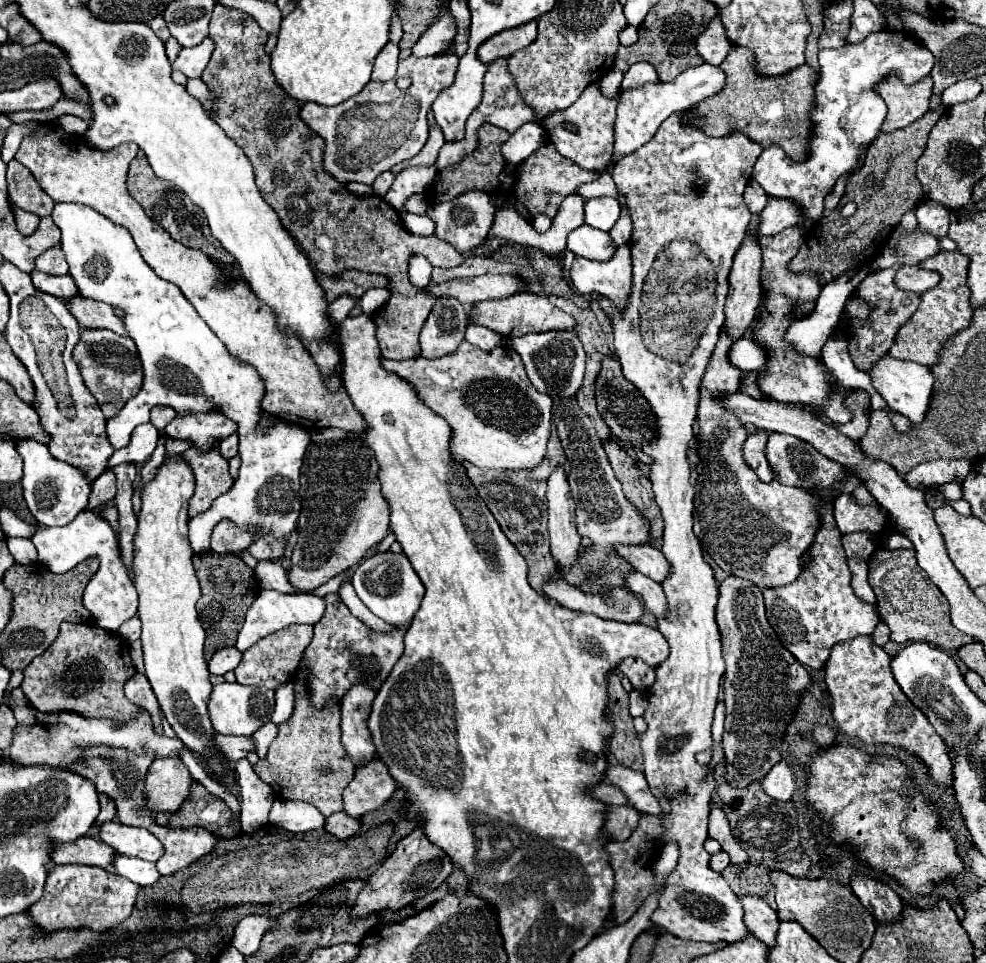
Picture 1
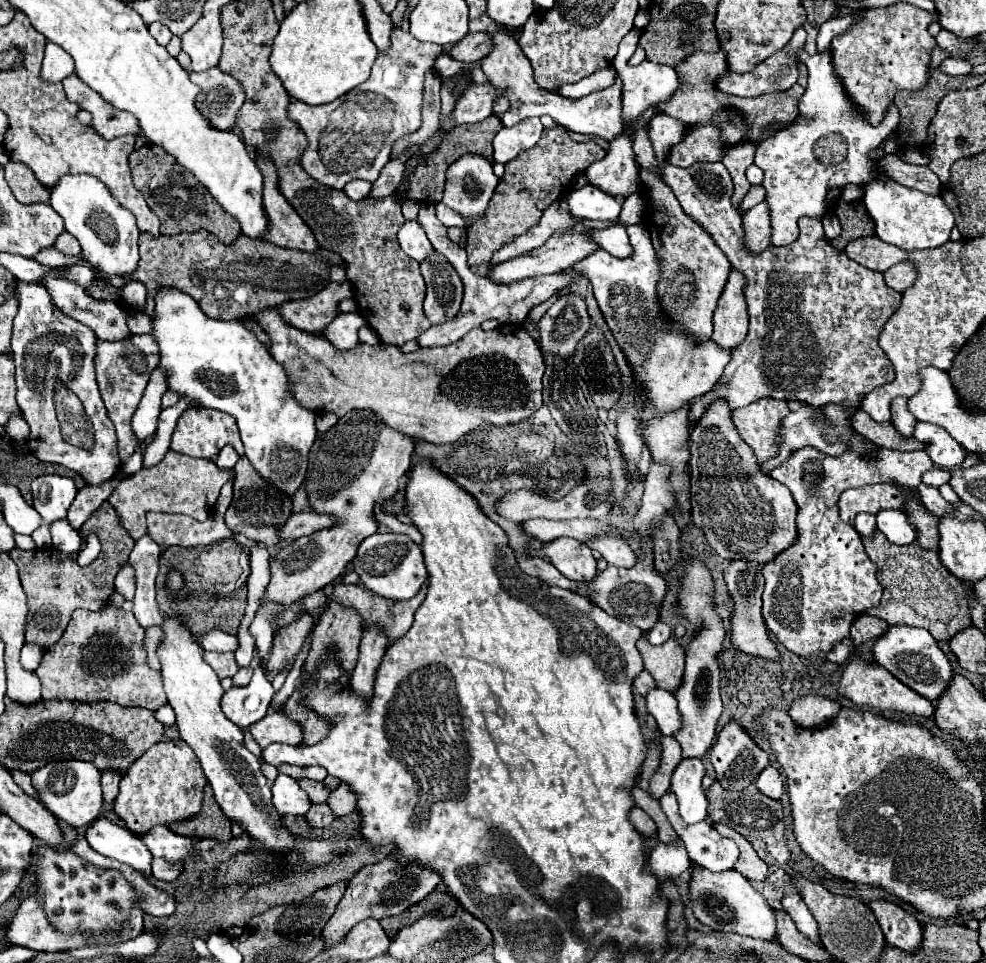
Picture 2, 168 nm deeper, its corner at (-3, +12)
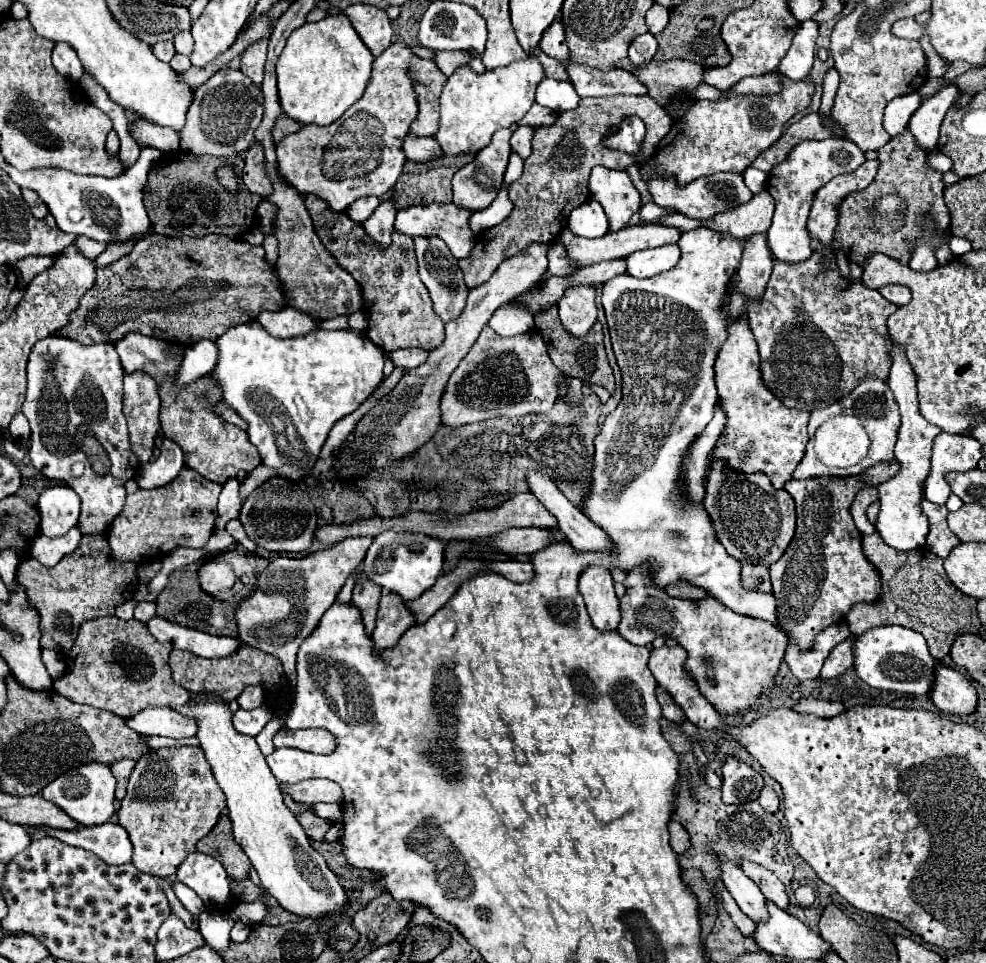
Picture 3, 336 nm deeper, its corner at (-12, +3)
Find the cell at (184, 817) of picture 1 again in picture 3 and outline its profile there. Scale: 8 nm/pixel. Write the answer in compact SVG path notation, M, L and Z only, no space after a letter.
M225 812L219 814L215 828L203 840L199 840L197 850L217 858L233 880L241 880L241 878L249 876L251 862L249 862L247 854L243 852L243 848L239 848L239 844L235 844L233 832L231 832L231 822Z

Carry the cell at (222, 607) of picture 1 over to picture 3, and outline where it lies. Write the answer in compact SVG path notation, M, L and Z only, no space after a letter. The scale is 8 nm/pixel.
M195 562L195 564L189 564L189 566L183 566L183 568L175 570L169 576L167 586L163 588L163 592L155 600L157 614L171 620L171 622L187 626L187 628L195 628L195 630L209 632L209 634L215 634L215 636L237 638L237 624L235 624L235 608L237 608L237 604L219 602L213 596L209 596L199 586L199 580L197 580L199 568L201 568L201 562Z

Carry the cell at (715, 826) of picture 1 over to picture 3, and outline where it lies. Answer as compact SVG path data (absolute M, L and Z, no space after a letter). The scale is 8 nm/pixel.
M741 860L741 870L759 886L759 890L767 896L767 900L775 902L779 908L787 910L787 904L789 904L789 896L785 892L785 886L783 882L767 868L755 864L755 862L749 862L749 860Z

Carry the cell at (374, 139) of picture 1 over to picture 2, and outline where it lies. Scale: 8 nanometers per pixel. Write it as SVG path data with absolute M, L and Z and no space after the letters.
M394 27L390 33L390 49L378 51L376 63L372 67L370 79L362 83L362 87L354 87L354 91L348 91L342 95L342 99L336 99L334 103L328 103L326 107L306 107L306 103L292 101L290 103L290 119L298 123L298 127L304 131L308 139L308 147L300 157L302 169L330 189L342 189L352 179L362 179L374 183L380 175L380 169L390 161L392 143L400 139L402 135L416 131L422 123L422 83L424 73L434 67L436 55L444 53L444 47L438 47L434 43L424 43L414 39L408 31L402 31L400 27Z

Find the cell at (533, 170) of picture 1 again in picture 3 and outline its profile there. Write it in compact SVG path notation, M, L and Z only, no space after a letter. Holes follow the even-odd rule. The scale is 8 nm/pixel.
M603 96L603 98L583 98L575 110L559 114L553 126L535 128L533 136L533 152L525 160L525 170L519 180L515 180L509 188L509 200L513 202L511 216L489 228L477 238L473 252L459 260L459 268L463 270L467 288L475 288L485 284L497 266L527 248L531 242L555 242L559 232L567 226L567 218L573 208L583 204L589 198L587 178L593 166L605 166L613 170L625 170L635 160L647 160L655 154L655 148L663 136L671 130L671 116L651 100L651 96ZM623 116L639 116L645 122L647 134L643 142L643 154L639 158L627 156L617 150L607 150L601 144L603 134L613 134L619 128Z

